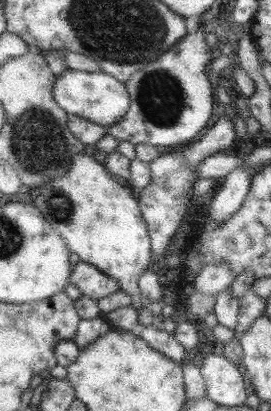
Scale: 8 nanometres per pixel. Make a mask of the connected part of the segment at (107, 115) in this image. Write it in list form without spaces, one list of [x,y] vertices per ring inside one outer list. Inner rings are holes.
[[[68,69],[65,73],[56,76],[53,93],[57,103],[69,115],[75,114],[105,127],[120,122],[127,115],[132,102],[129,89],[125,83],[102,70],[86,72]]]

